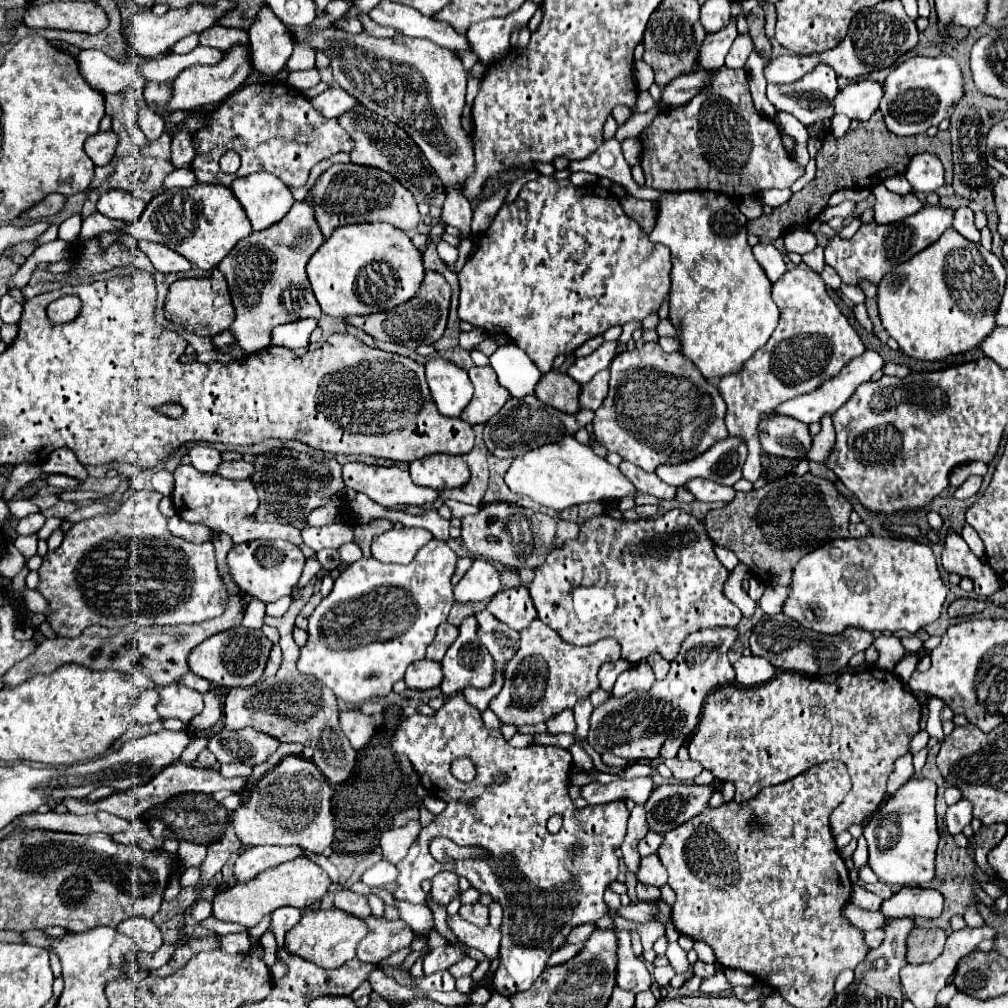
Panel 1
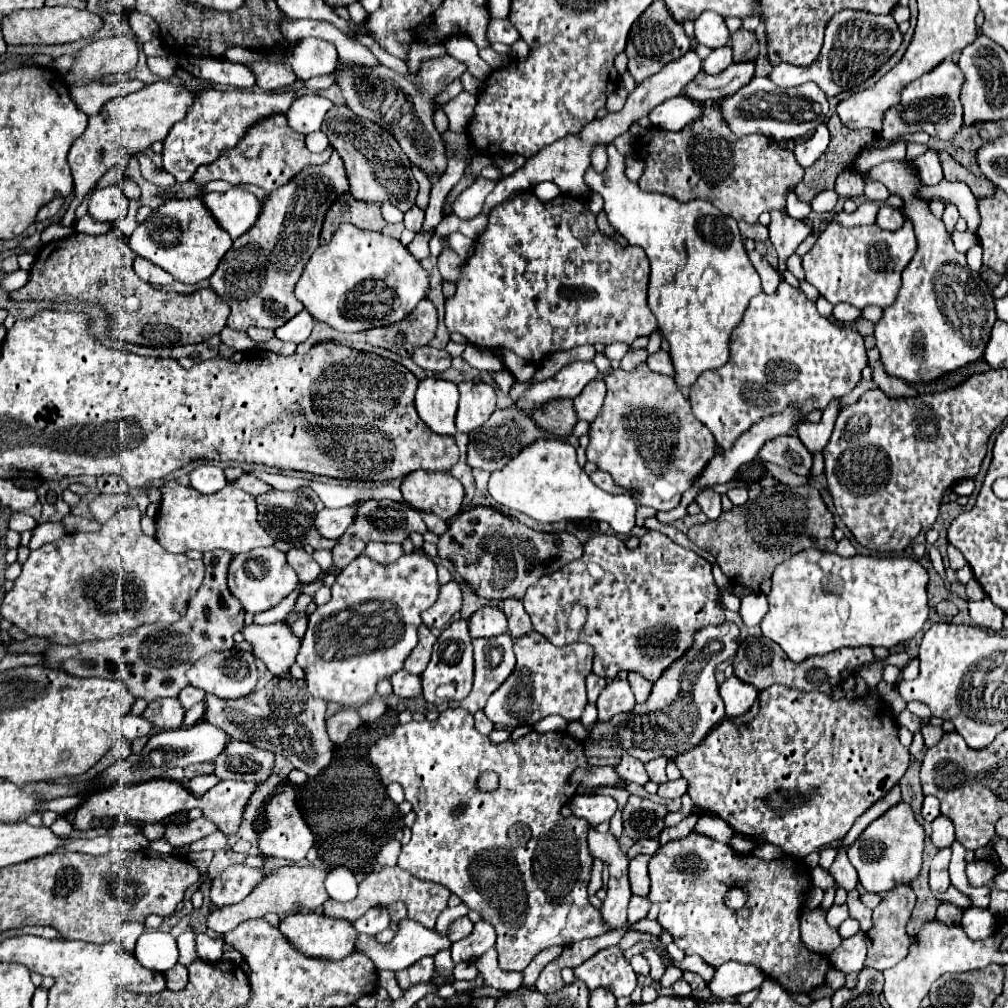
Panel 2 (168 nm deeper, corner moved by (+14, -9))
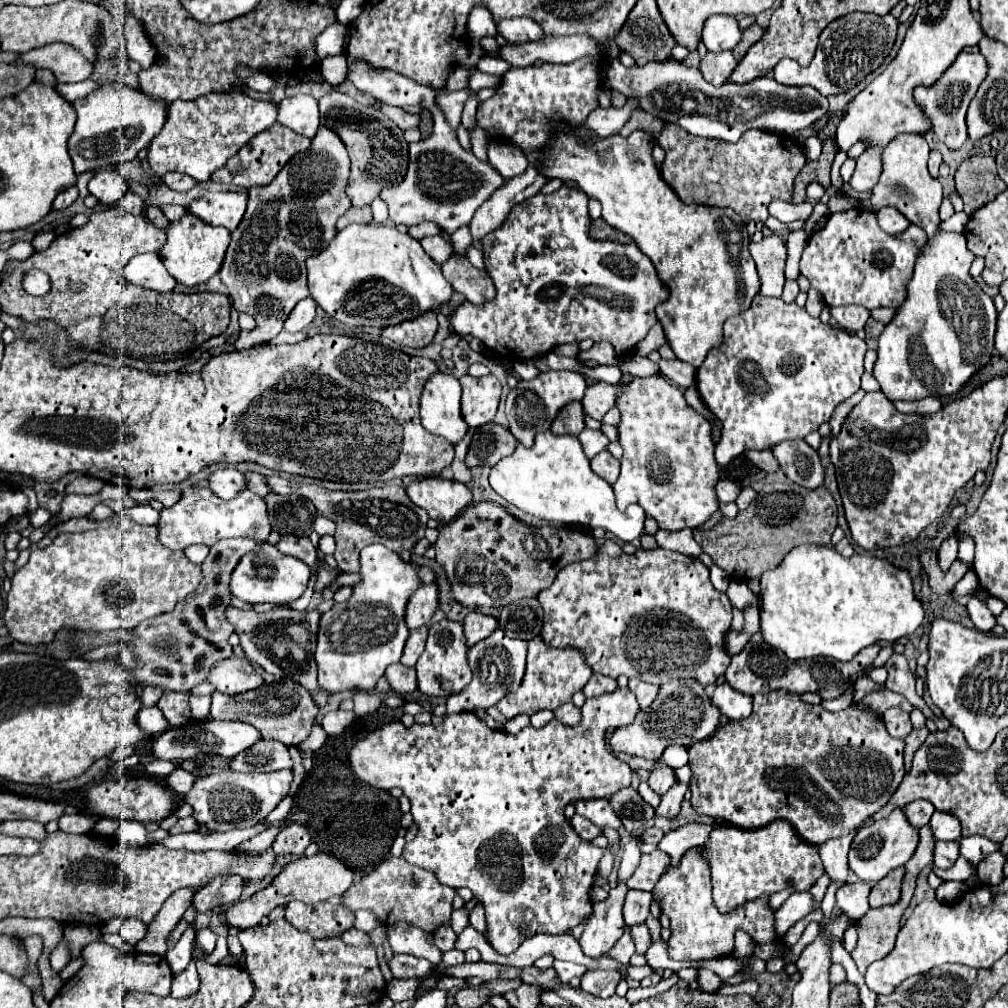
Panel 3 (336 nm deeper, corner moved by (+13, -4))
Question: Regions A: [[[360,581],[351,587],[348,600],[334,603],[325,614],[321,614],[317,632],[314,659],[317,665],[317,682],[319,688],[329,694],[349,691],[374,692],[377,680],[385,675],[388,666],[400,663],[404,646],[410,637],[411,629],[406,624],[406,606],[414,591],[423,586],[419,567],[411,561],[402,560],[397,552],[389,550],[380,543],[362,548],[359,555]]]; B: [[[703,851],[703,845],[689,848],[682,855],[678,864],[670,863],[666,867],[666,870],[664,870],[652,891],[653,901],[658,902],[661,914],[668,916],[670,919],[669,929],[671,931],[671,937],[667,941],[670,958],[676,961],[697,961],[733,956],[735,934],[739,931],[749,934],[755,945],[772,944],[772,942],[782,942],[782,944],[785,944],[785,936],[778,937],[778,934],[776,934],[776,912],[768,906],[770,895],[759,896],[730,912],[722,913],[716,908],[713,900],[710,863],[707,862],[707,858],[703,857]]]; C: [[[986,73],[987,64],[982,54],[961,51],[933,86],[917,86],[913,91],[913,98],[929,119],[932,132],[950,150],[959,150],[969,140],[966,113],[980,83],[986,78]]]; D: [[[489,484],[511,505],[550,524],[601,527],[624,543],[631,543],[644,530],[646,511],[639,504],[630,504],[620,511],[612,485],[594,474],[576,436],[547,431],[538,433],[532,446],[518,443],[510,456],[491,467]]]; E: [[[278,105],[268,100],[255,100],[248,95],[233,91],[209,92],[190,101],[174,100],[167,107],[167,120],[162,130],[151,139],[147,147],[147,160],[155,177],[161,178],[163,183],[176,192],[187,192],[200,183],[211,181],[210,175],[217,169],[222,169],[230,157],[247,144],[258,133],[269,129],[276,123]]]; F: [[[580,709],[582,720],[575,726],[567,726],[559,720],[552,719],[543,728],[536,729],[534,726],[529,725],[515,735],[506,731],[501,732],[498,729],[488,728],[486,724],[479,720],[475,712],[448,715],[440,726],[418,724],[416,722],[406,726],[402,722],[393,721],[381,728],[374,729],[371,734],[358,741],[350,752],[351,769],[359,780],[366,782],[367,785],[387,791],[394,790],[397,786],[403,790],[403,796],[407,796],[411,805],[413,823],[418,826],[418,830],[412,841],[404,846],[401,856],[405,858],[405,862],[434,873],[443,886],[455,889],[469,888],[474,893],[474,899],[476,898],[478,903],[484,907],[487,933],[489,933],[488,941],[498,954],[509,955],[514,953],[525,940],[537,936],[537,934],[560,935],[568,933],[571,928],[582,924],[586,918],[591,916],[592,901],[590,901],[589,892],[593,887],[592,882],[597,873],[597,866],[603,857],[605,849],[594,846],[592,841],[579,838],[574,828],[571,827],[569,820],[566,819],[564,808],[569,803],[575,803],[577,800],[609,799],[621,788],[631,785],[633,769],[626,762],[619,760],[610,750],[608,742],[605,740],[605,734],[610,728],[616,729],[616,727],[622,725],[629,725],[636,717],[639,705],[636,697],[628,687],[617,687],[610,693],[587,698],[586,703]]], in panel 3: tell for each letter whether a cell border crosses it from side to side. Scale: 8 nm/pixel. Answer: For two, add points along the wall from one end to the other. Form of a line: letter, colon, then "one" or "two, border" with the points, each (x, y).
A: one
B: one
C: one
D: one
E: two, border (160, 177), (167, 172), (176, 171), (186, 173), (199, 181)
F: one

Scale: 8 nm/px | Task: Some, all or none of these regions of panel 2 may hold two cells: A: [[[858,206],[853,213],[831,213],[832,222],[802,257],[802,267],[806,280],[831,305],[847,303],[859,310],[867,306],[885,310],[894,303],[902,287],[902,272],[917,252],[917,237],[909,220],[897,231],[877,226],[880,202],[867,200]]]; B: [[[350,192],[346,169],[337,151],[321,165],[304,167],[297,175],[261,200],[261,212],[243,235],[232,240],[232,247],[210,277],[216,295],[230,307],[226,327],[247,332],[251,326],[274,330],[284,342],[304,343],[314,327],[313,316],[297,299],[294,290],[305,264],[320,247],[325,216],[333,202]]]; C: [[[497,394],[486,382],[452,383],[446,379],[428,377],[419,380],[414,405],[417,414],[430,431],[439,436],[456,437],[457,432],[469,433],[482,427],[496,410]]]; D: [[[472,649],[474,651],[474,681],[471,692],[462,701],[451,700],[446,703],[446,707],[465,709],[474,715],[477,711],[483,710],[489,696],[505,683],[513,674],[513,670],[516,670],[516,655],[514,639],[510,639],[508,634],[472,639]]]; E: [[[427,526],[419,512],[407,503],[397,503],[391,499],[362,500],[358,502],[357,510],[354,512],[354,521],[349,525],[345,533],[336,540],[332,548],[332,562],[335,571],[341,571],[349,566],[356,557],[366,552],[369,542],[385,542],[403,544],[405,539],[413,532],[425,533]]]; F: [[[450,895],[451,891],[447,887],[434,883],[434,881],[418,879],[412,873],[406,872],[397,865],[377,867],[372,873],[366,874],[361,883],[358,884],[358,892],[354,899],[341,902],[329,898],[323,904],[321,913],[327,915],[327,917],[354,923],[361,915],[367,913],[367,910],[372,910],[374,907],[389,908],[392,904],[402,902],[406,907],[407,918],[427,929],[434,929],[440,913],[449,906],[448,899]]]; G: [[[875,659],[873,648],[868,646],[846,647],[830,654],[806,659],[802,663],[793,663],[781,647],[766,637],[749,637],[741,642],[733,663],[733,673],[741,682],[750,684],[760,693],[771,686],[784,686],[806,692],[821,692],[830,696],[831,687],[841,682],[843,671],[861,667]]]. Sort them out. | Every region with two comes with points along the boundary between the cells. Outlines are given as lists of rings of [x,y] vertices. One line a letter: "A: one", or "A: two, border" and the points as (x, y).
A: two, border (832, 222), (838, 222), (844, 226), (875, 224)
B: two, border (303, 309), (288, 320), (273, 329)
C: two, border (458, 384), (459, 398), (455, 413), (455, 425), (458, 431)
D: one
E: one
F: one
G: one

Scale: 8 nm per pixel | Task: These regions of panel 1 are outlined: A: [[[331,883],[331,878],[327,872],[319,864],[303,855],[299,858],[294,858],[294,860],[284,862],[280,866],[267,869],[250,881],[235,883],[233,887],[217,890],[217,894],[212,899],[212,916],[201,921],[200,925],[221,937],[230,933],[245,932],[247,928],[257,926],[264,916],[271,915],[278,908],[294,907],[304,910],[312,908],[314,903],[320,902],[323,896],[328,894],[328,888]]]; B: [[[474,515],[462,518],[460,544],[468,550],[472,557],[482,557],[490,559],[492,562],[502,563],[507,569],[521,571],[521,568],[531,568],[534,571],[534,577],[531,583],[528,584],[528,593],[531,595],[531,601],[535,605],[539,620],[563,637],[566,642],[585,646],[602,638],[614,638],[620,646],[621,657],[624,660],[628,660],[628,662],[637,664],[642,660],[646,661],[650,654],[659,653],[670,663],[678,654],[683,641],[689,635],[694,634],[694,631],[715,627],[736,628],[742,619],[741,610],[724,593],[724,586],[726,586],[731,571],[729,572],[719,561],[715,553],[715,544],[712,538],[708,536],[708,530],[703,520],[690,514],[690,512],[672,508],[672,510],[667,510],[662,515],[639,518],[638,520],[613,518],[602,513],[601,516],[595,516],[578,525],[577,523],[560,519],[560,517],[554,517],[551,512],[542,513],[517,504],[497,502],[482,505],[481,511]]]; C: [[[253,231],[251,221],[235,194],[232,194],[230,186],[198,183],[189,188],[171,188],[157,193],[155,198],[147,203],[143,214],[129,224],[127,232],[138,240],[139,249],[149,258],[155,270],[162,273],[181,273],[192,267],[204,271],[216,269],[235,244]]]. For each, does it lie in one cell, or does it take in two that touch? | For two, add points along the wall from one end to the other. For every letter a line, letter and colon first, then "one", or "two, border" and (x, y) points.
A: two, border (212, 914), (219, 920), (242, 924), (246, 928)
B: two, border (579, 525), (578, 534), (554, 548), (534, 570)
C: two, border (138, 241), (145, 239), (169, 246), (180, 253), (192, 266)

